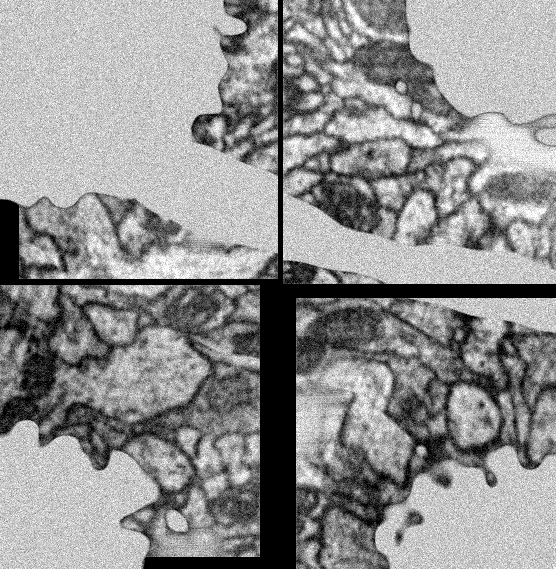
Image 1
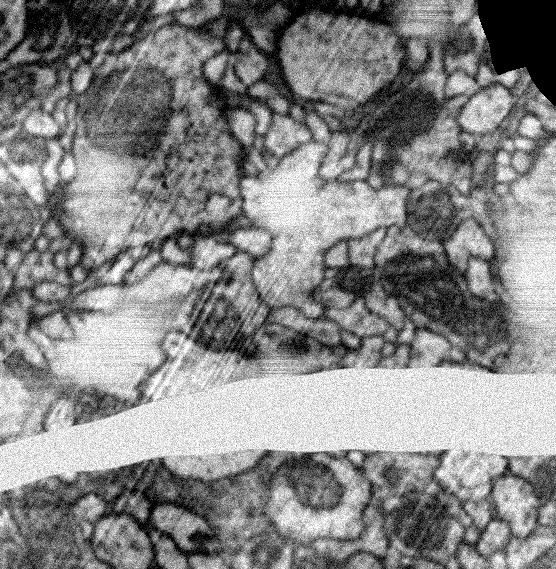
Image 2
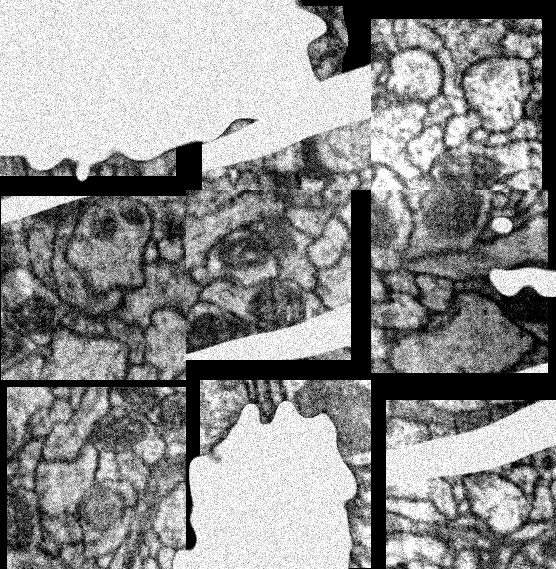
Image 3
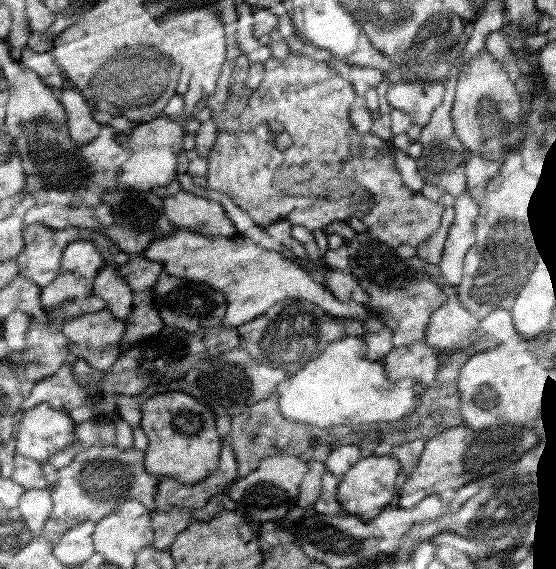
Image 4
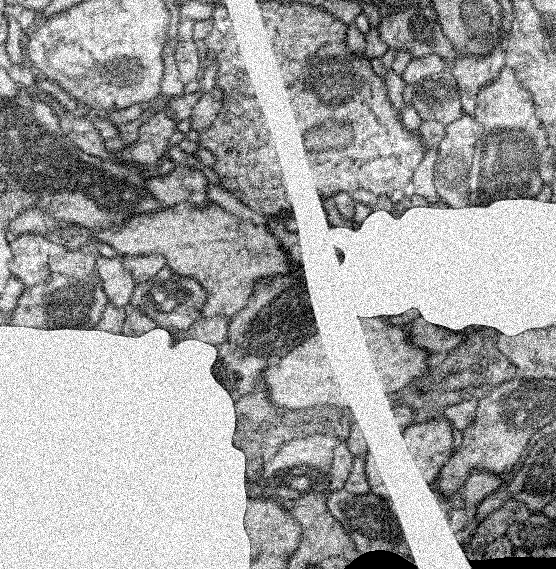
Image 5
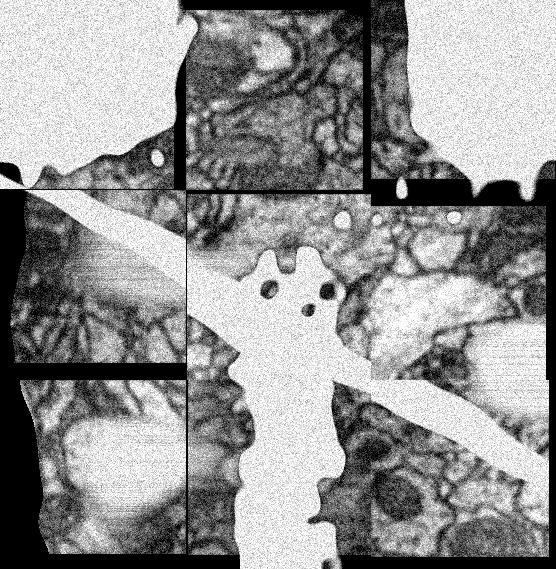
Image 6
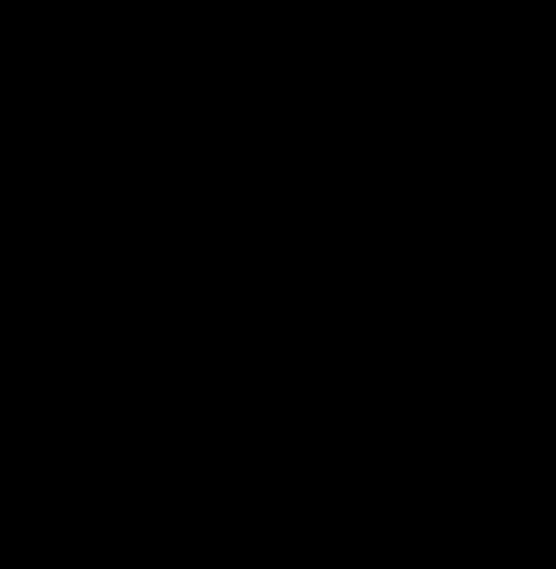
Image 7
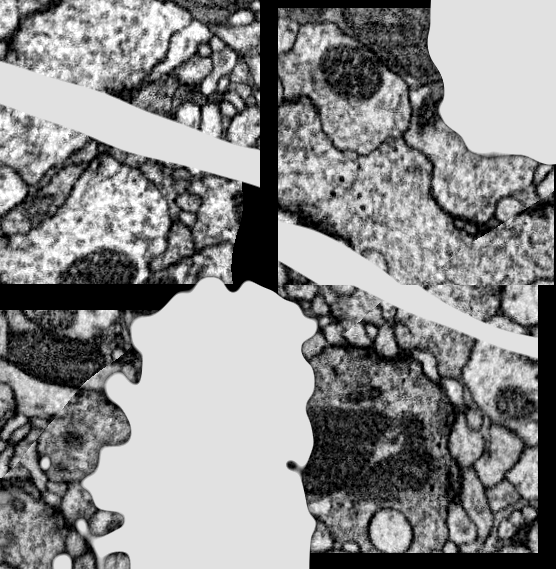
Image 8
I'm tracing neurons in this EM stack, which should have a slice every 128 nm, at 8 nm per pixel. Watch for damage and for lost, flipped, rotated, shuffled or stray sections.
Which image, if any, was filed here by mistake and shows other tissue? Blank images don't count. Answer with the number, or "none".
8

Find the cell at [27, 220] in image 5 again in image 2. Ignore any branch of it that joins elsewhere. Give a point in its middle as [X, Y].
[438, 212]

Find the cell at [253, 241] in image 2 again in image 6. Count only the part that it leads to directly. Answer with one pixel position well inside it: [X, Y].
[348, 312]

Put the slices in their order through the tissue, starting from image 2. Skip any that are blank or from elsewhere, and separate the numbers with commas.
2, 6, 5, 4, 3, 1

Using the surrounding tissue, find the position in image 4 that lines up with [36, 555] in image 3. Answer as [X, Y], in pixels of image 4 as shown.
[66, 198]

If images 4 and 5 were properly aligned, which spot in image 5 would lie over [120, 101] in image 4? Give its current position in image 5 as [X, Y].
[105, 96]

